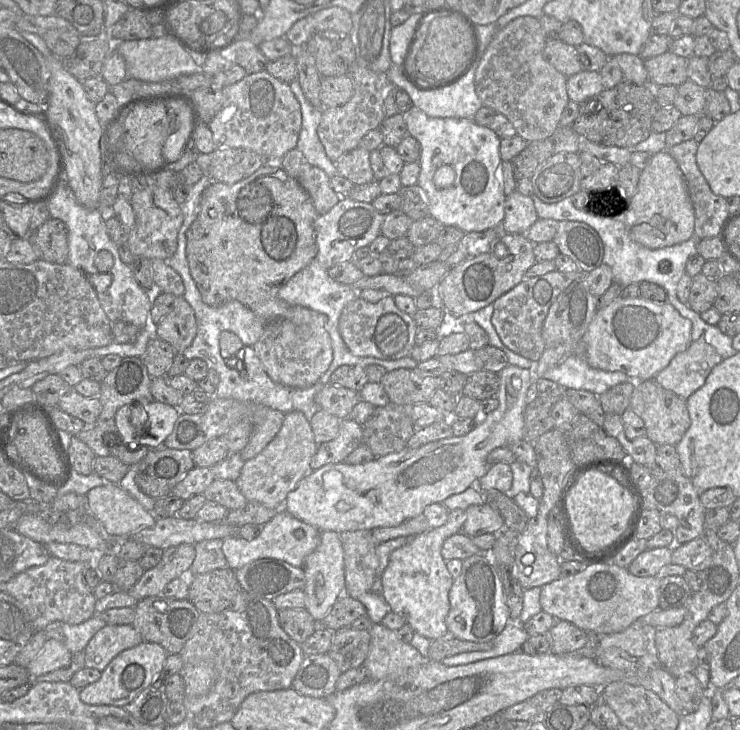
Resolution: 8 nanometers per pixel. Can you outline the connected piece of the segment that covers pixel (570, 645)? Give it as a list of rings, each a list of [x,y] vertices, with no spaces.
[[[556,621],[549,631],[551,637],[551,653],[576,653],[591,643],[588,633],[567,621]]]

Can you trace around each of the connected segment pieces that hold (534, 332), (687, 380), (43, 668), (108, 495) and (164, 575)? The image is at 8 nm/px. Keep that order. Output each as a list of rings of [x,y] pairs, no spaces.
[[[558,270],[525,278],[493,303],[491,322],[502,343],[514,353],[531,361],[539,361],[546,344],[542,326],[549,308],[566,287],[566,276]]]
[[[698,339],[676,354],[654,380],[666,390],[687,400],[704,385],[711,370],[722,360],[713,346]]]
[[[46,639],[42,649],[27,666],[31,678],[67,666],[73,654],[58,640]]]
[[[118,484],[95,487],[85,497],[88,507],[109,536],[124,536],[149,528],[157,520]]]
[[[193,544],[169,547],[163,550],[159,563],[145,570],[138,582],[126,592],[137,601],[161,595],[169,582],[176,578],[188,577],[194,559],[195,546]]]

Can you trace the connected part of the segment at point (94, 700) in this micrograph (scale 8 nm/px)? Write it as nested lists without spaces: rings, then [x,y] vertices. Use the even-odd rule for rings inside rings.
[[[145,641],[124,650],[101,671],[98,681],[80,689],[80,699],[89,705],[126,706],[141,691],[151,686],[155,676],[161,672],[167,655],[166,650],[160,645]]]

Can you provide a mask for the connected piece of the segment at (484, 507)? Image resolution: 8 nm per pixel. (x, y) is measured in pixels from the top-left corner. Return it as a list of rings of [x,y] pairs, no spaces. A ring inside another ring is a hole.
[[[488,503],[472,505],[465,510],[466,520],[461,532],[469,537],[493,534],[504,528],[501,515]]]

